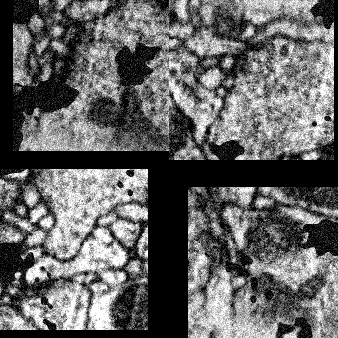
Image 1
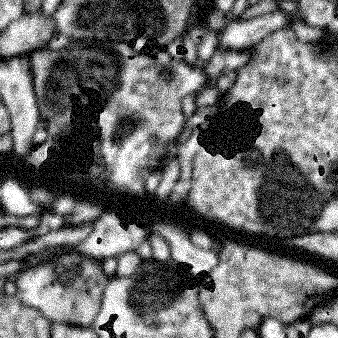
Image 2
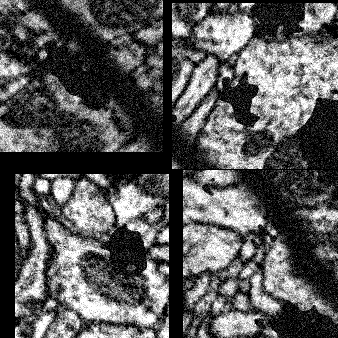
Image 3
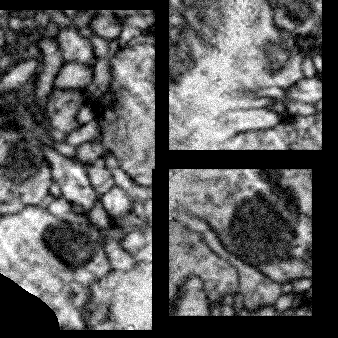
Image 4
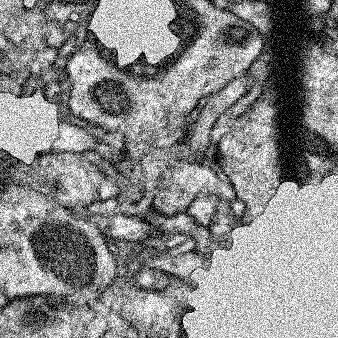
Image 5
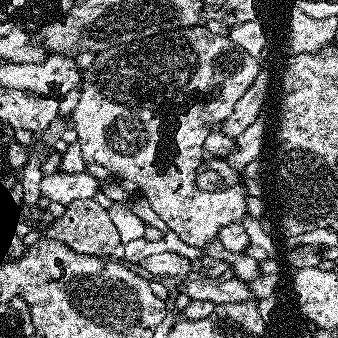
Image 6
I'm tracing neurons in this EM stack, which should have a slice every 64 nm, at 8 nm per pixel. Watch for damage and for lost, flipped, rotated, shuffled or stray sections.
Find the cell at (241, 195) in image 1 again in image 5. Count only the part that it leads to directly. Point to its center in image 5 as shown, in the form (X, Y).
(22, 23)

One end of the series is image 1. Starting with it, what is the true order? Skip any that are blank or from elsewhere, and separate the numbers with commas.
1, 2, 4, 3, 6, 5

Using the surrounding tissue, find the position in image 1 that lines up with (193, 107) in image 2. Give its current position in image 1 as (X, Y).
(44, 58)

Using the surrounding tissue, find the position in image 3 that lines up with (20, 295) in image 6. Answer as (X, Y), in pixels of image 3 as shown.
(33, 268)

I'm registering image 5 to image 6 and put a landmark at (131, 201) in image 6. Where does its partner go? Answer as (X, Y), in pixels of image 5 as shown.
(115, 162)

